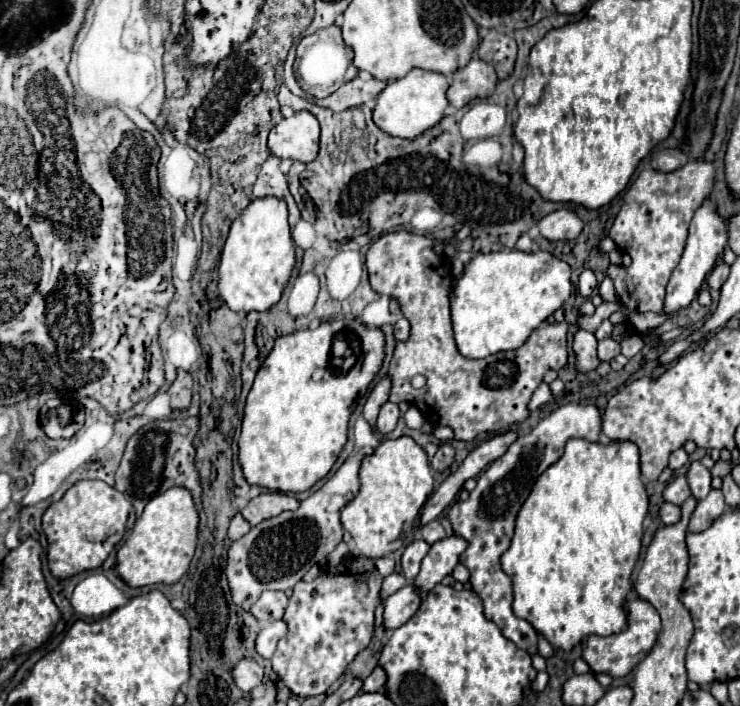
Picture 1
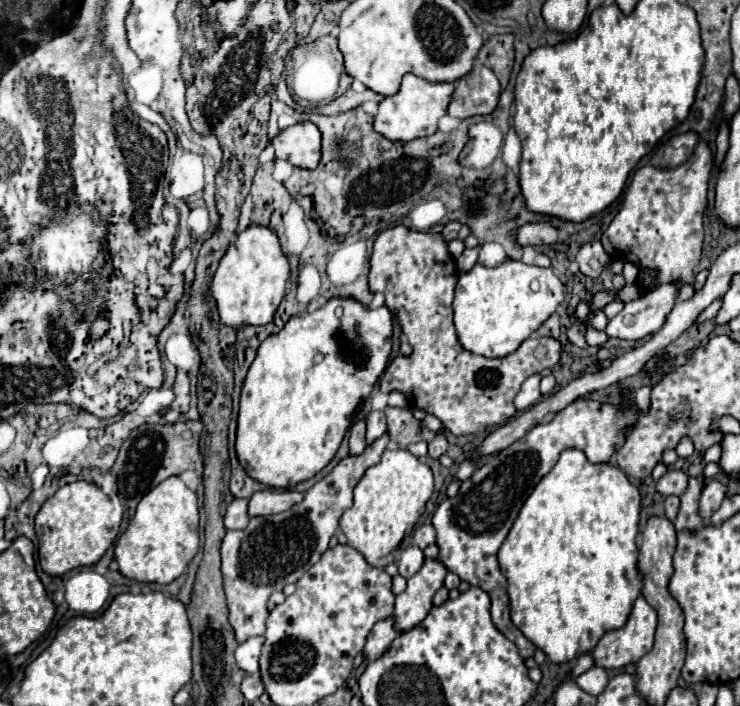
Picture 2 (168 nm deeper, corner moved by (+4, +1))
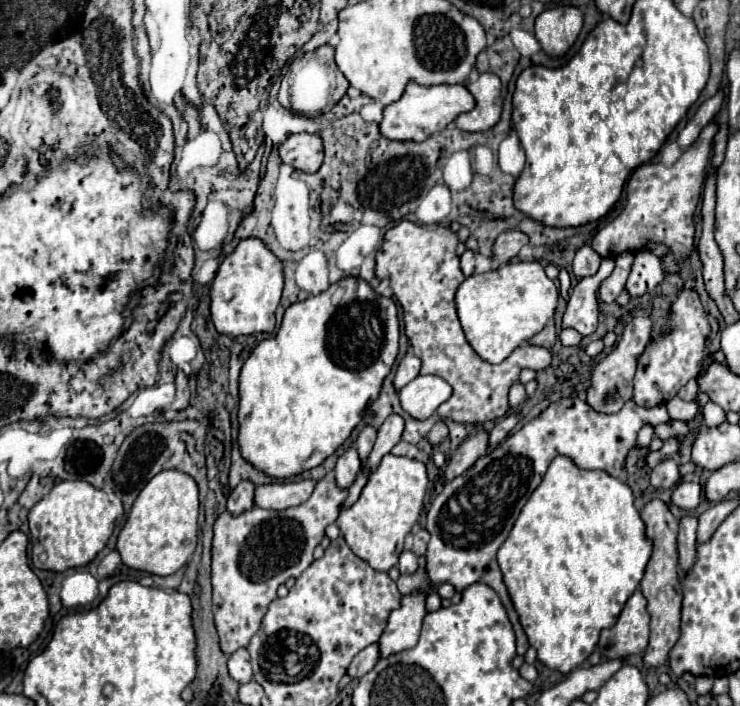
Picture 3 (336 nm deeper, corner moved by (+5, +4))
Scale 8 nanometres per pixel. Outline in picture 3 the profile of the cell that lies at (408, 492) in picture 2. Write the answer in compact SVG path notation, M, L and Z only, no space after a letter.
M387 453L379 467L369 475L359 499L337 517L337 525L353 553L377 571L389 571L393 565L397 565L403 551L403 541L421 515L427 485L429 479L425 463Z

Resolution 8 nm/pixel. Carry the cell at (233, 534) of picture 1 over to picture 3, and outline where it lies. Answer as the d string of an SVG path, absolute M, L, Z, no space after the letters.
M241 481L227 499L227 511L231 515L241 515L253 507L253 489L255 485L249 481Z

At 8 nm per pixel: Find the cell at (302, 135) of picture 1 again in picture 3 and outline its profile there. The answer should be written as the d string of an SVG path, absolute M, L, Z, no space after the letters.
M317 133L289 135L277 151L283 163L289 163L291 167L305 173L315 173L323 163L323 141Z

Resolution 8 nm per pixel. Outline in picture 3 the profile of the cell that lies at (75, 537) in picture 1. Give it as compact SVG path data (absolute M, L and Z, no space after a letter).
M61 481L29 511L31 561L37 569L67 571L83 567L107 545L115 523L123 519L123 503L113 491L101 491L87 481Z

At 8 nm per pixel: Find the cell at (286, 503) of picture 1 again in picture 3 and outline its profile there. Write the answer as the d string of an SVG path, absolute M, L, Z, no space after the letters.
M315 481L269 483L255 487L255 505L263 509L287 509L307 501L313 493Z

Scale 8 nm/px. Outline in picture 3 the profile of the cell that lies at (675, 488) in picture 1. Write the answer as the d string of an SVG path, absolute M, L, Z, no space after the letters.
M673 459L661 461L653 471L651 471L651 485L657 489L671 489L679 483L679 465Z

